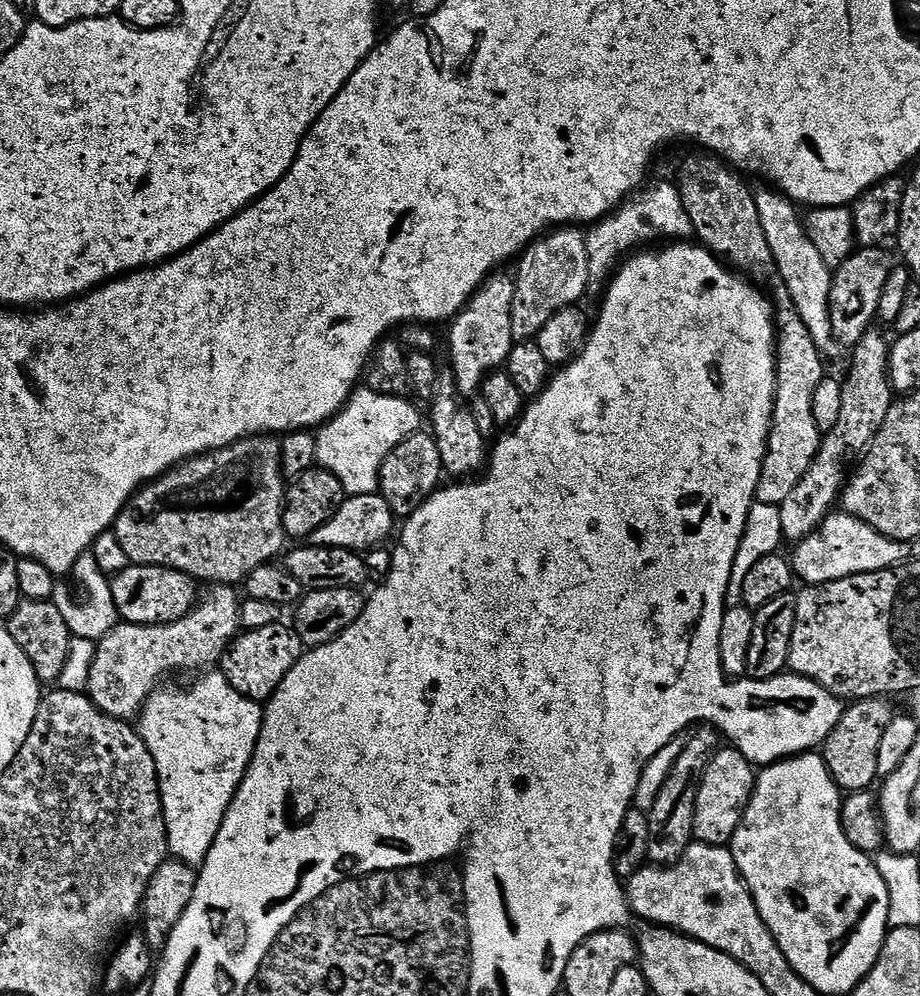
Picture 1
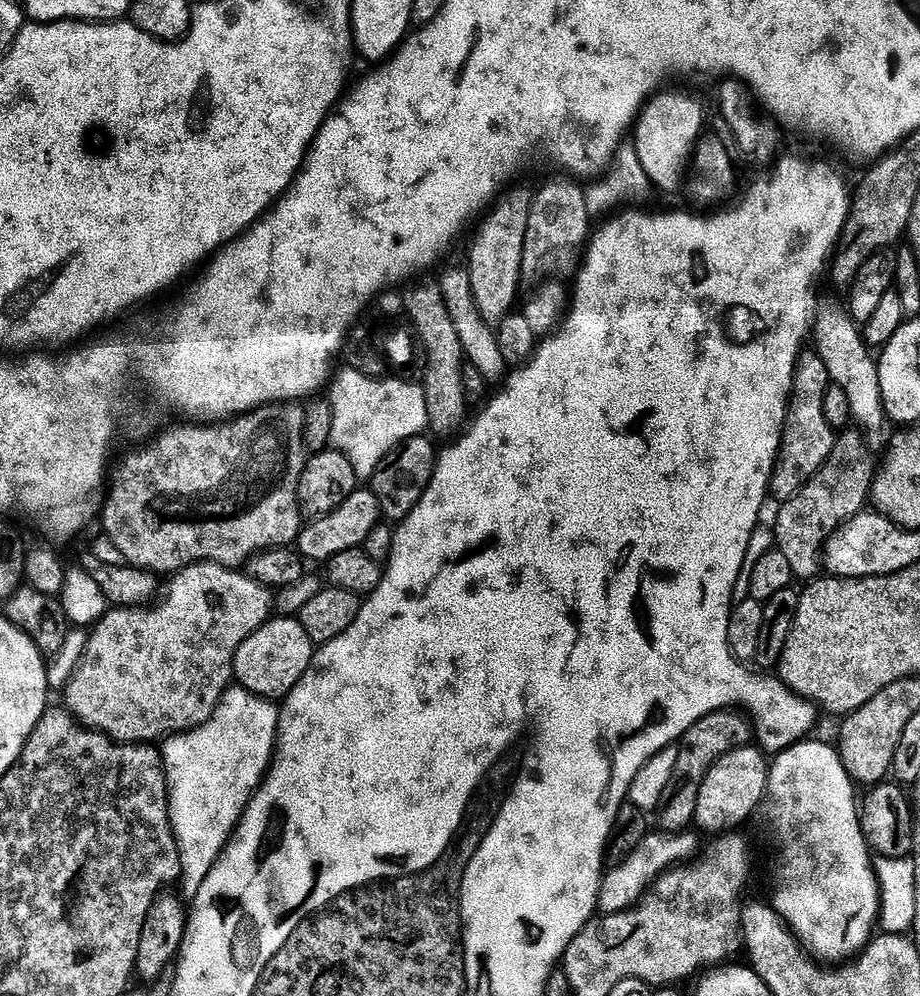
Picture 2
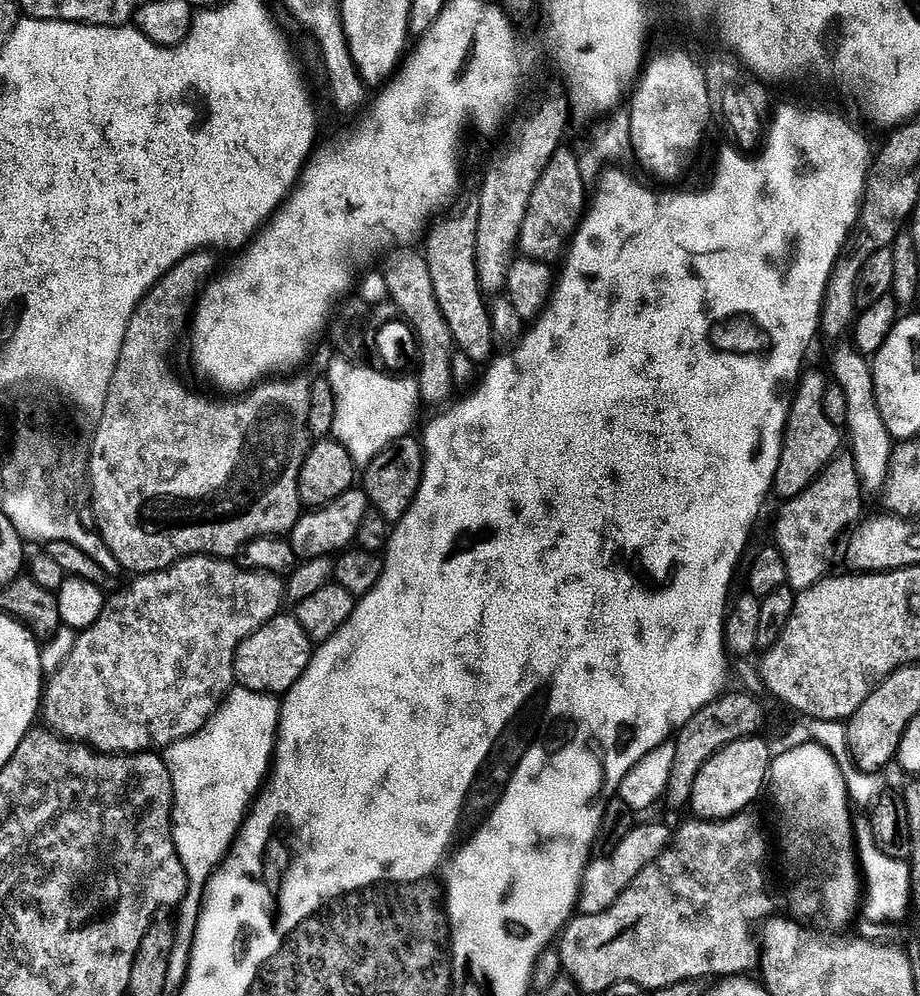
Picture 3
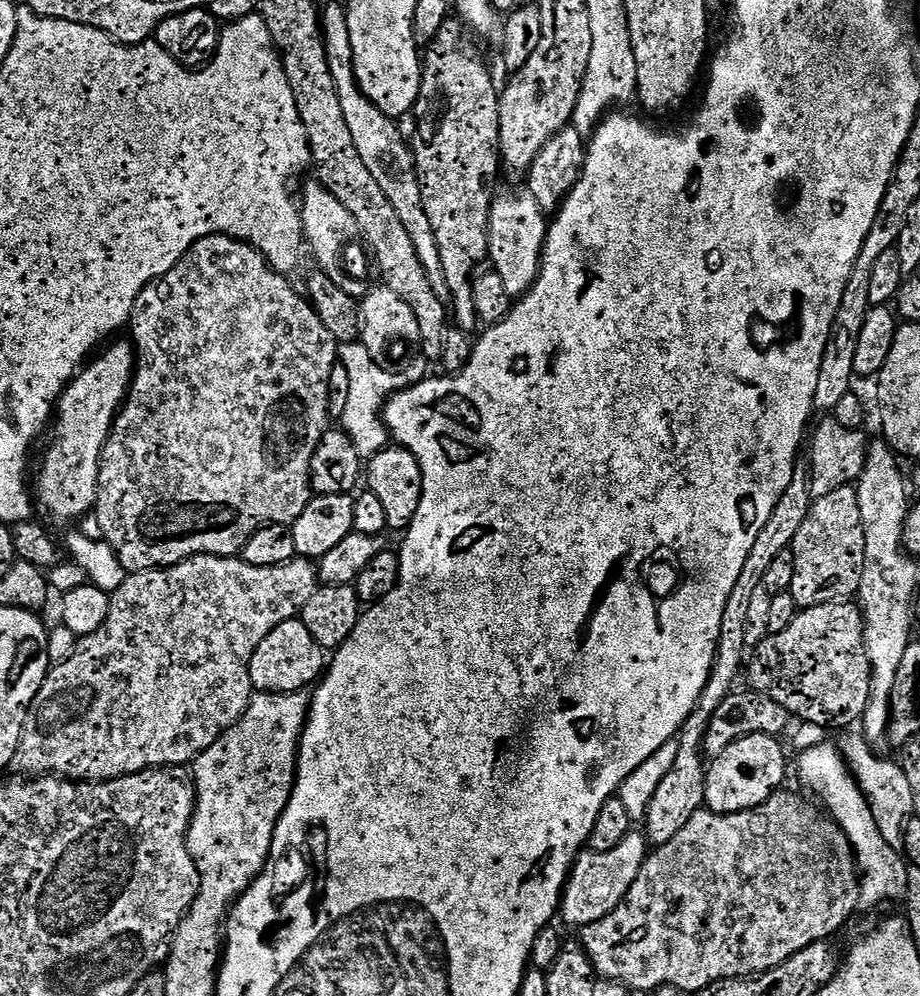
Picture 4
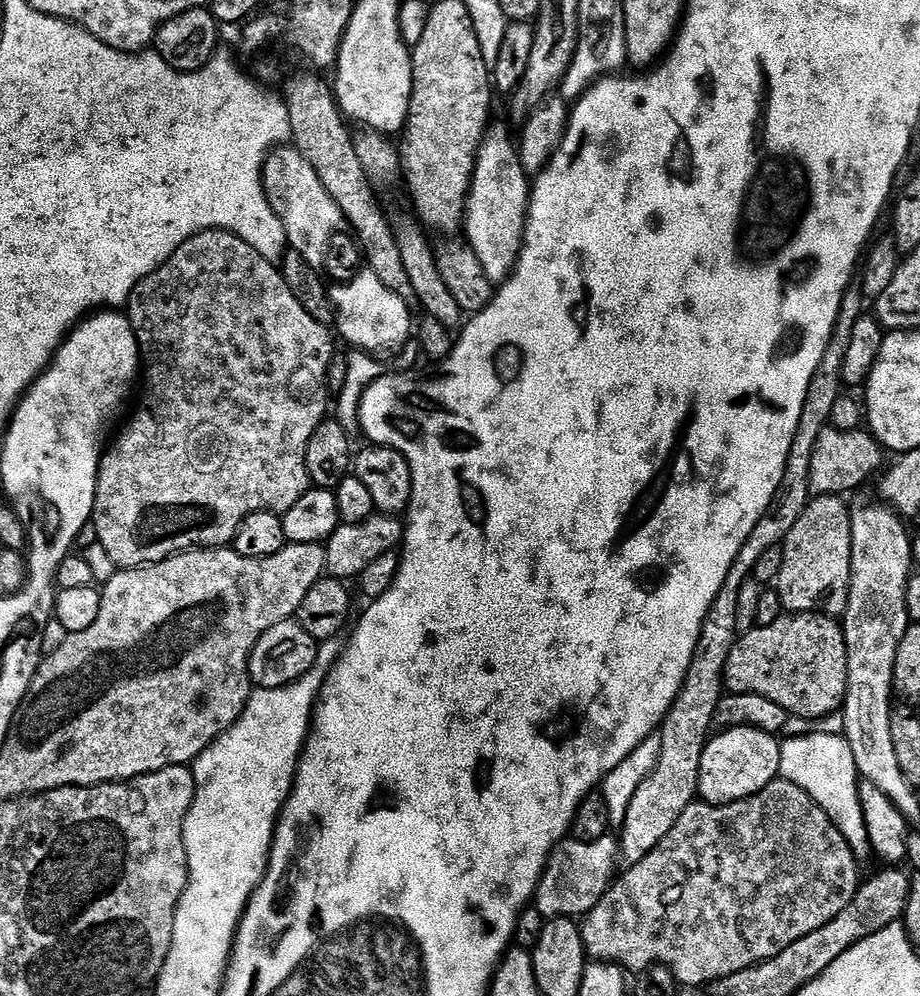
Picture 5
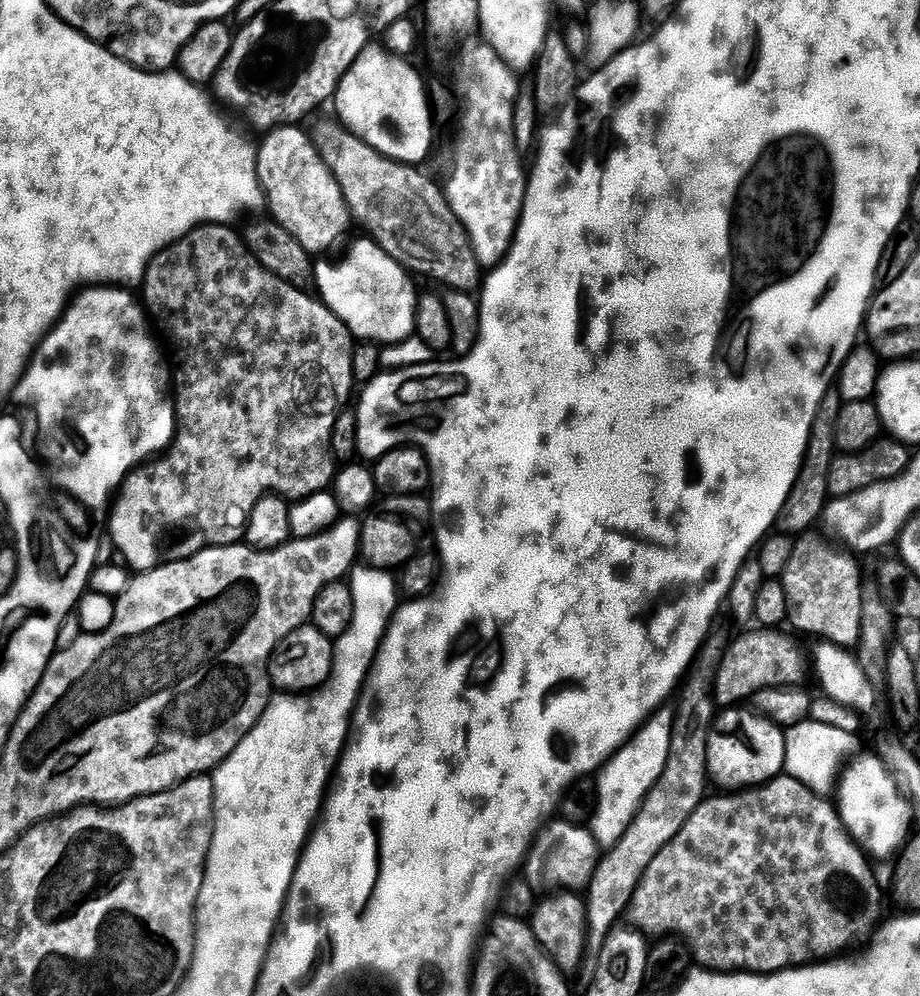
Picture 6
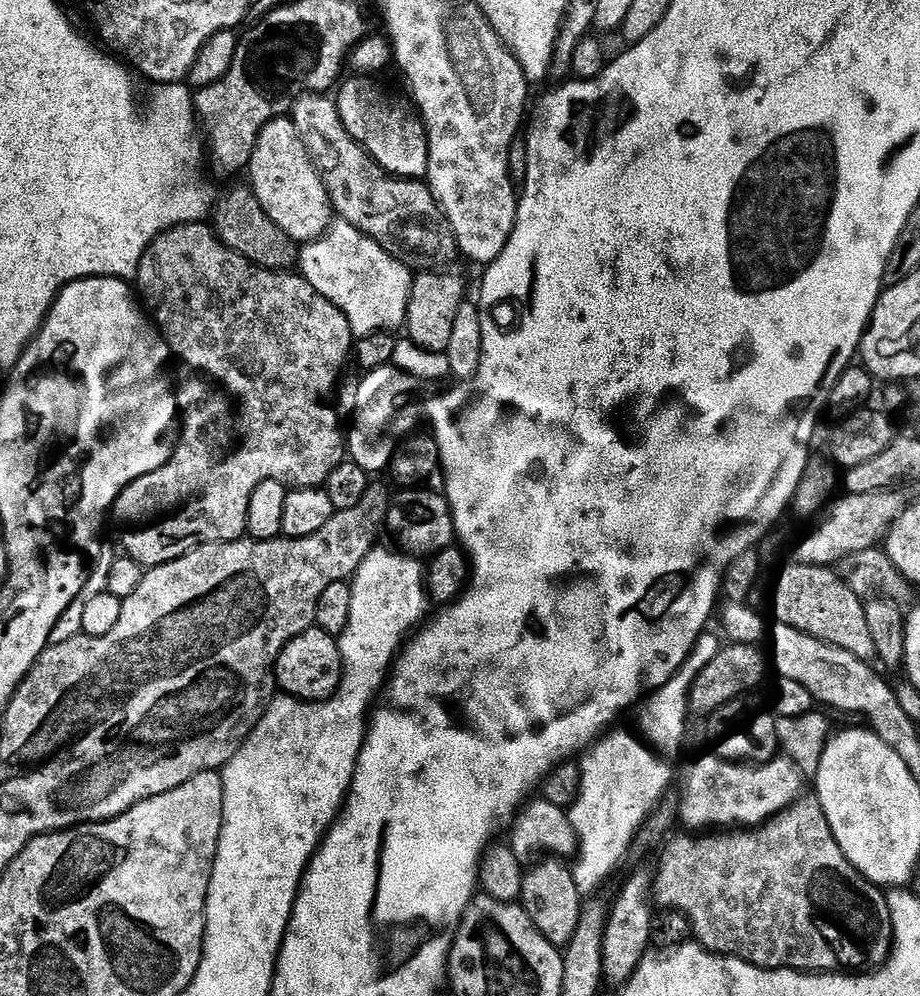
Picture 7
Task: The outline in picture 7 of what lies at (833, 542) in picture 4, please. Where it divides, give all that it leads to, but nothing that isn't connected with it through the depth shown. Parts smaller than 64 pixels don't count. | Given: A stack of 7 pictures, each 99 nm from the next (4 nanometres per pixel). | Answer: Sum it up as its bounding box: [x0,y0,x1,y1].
[774,562,876,660]

